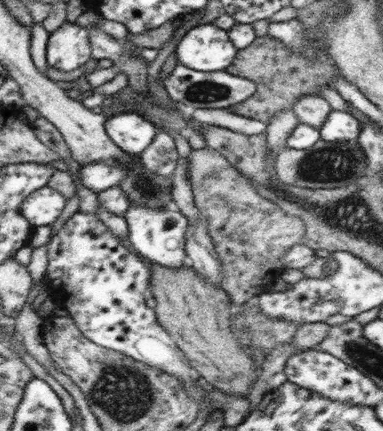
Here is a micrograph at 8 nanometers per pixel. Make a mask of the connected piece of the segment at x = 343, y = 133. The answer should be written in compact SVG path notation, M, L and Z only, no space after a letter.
M332 110L318 132L326 142L353 142L357 141L360 130L361 122L351 113Z

